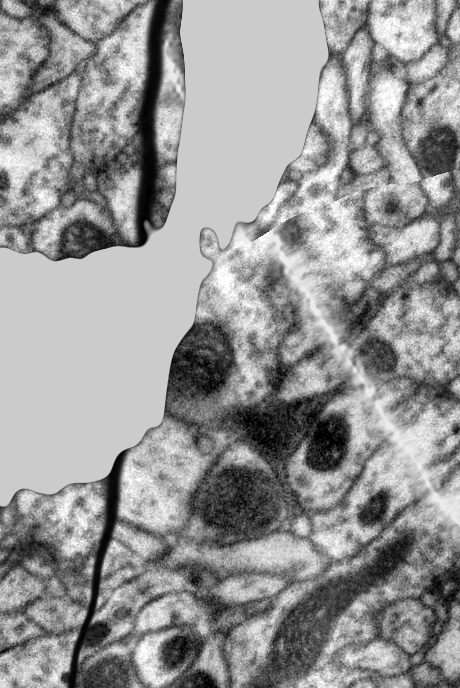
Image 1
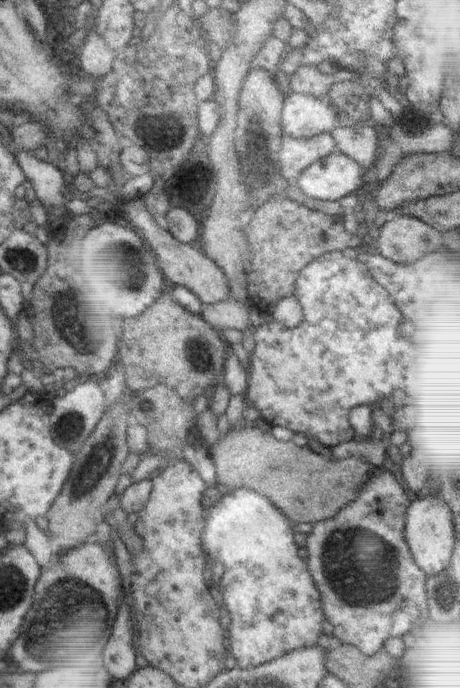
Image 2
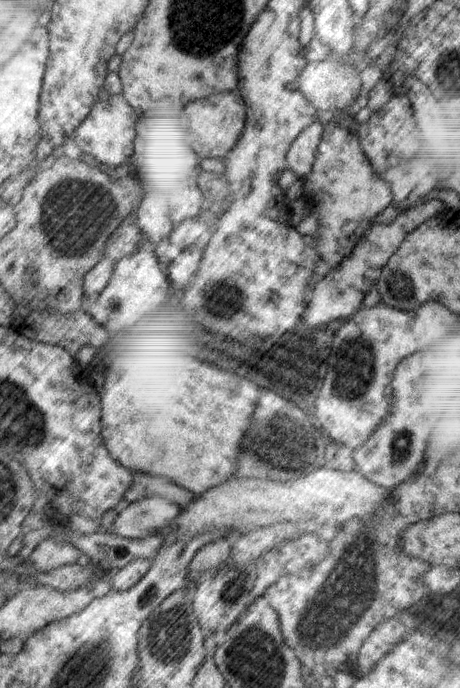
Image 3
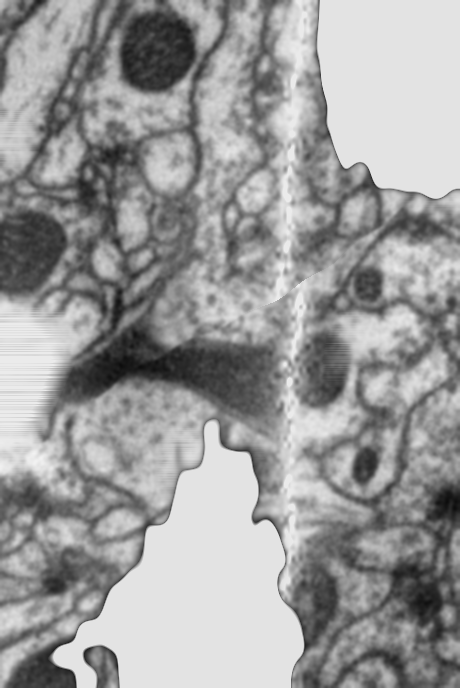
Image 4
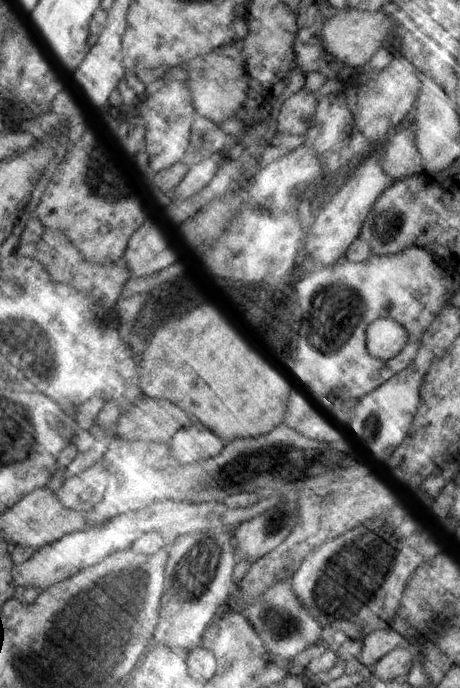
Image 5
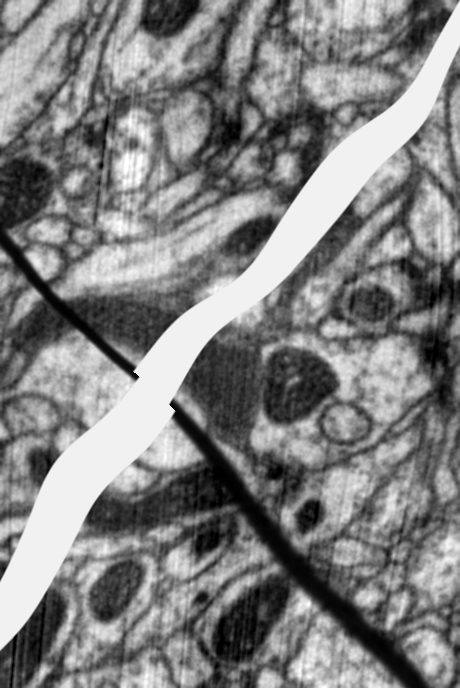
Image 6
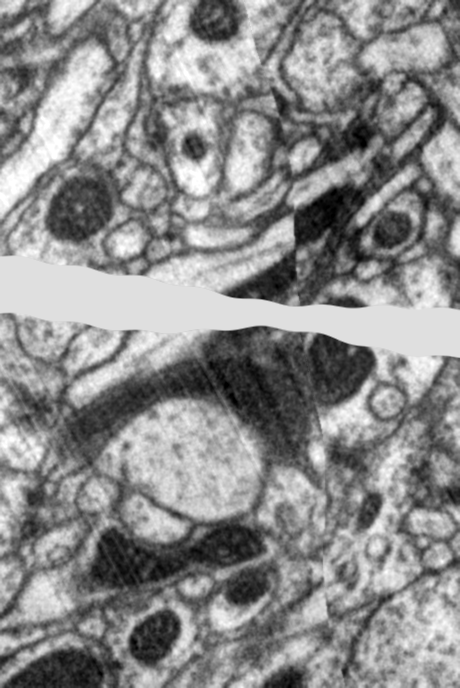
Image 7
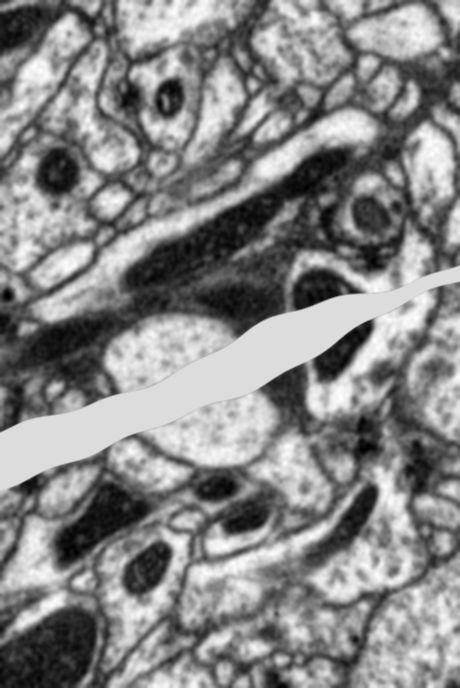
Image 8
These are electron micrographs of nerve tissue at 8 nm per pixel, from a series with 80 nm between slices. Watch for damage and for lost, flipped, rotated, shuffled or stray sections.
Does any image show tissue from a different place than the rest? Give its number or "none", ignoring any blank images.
2

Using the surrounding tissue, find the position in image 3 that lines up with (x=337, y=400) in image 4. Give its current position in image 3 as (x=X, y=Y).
(x=372, y=393)

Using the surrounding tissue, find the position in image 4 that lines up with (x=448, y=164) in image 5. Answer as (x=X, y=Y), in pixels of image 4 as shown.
(x=429, y=216)

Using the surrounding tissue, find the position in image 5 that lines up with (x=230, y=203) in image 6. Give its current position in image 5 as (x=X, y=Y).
(x=277, y=161)

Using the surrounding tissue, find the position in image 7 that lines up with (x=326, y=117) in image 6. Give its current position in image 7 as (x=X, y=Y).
(x=371, y=90)

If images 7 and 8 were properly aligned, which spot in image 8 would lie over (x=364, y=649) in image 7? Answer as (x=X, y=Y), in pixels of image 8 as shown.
(x=368, y=639)

